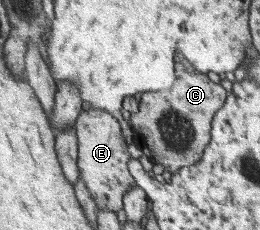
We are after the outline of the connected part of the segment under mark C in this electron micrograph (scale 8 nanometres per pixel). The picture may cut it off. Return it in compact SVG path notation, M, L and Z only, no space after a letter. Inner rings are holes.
M182 53L176 55L176 71L178 78L172 87L168 88L167 101L169 101L169 105L165 107L163 101L157 103L159 105L159 113L163 111L163 115L155 115L155 103L149 103L149 105L143 107L141 100L140 110L137 113L132 113L130 118L131 129L141 136L143 148L146 152L151 155L155 163L160 164L173 175L185 167L195 166L203 159L203 153L205 153L212 139L215 114L222 109L229 96L225 87L222 87L219 83L213 83L206 74L201 73L191 64Z

